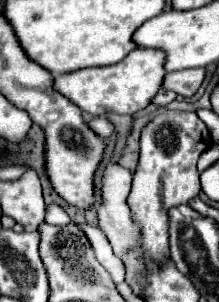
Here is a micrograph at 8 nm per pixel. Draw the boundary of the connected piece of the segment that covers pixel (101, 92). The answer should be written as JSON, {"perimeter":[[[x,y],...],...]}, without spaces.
{"perimeter":[[[136,48],[122,62],[112,66],[84,68],[68,74],[54,76],[54,88],[72,100],[82,112],[90,116],[108,116],[108,114],[136,114],[144,110],[156,92],[164,84],[166,54],[156,48]]]}

